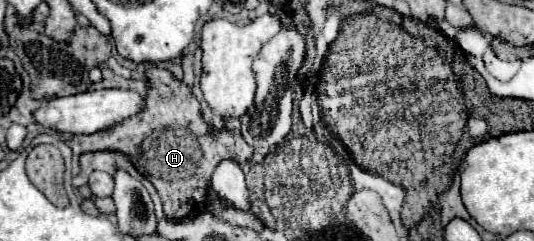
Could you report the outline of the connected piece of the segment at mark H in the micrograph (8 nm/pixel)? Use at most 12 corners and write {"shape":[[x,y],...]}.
{"shape":[[149,69],[145,109],[79,155],[119,151],[169,221],[199,215],[223,159],[251,161],[239,131],[211,127],[197,97]]}

